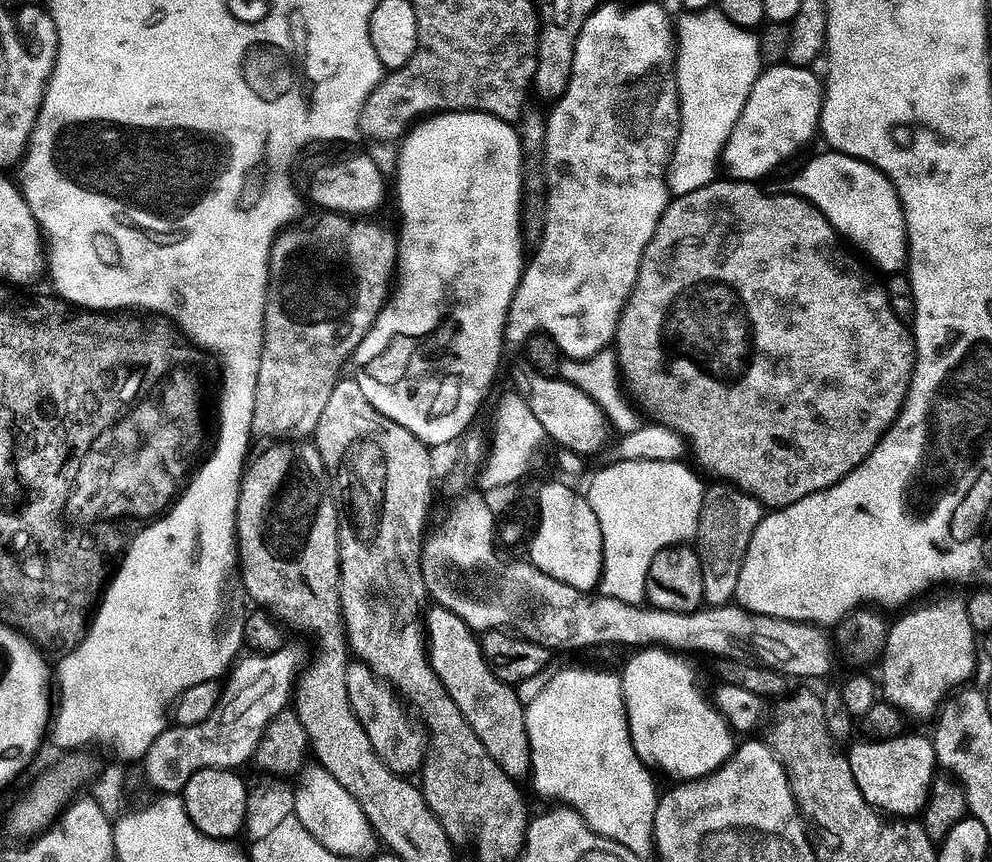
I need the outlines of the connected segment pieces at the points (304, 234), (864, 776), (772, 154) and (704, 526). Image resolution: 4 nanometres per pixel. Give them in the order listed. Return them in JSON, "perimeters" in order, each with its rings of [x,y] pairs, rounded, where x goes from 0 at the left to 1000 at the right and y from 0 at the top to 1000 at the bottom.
{"perimeters":[[[[328,245],[323,248],[320,255],[315,255],[311,260],[302,258],[294,266],[283,270],[278,276],[278,283],[274,287],[274,319],[272,321],[272,333],[270,335],[270,354],[267,362],[267,408],[264,413],[264,425],[260,429],[259,448],[259,473],[256,476],[257,505],[278,506],[274,508],[295,508],[302,510],[305,508],[318,507],[319,495],[325,485],[325,479],[333,468],[333,457],[337,457],[337,448],[345,440],[343,432],[347,427],[347,421],[354,419],[359,412],[361,401],[369,392],[369,387],[377,378],[377,374],[383,368],[383,358],[391,352],[393,347],[393,335],[397,329],[397,321],[401,316],[401,303],[403,300],[403,280],[400,270],[395,269],[387,260],[378,260],[375,253],[360,253],[341,246]]],[[[912,852],[900,858],[884,858],[870,856],[859,869],[854,869],[853,876],[861,893],[861,907],[865,907],[865,916],[873,926],[873,930],[888,943],[895,943],[908,949],[923,949],[930,943],[940,921],[940,910],[946,901],[944,871],[939,857],[931,854]]],[[[793,72],[767,84],[760,104],[756,104],[752,128],[748,128],[748,137],[744,137],[744,146],[740,146],[740,155],[730,171],[728,195],[737,208],[770,211],[781,195],[808,175],[822,158],[824,161],[832,99],[821,85],[819,79],[802,79]]],[[[718,559],[710,572],[706,609],[702,616],[701,635],[708,647],[708,666],[712,675],[711,702],[728,705],[742,696],[744,671],[756,638],[756,629],[770,604],[772,590],[766,580],[733,559]]]]}

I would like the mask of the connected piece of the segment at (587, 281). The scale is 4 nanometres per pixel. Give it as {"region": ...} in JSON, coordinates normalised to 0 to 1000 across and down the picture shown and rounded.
{"region":[[[606,3],[600,16],[591,26],[581,50],[579,77],[575,86],[575,100],[571,100],[571,109],[559,117],[557,130],[552,135],[552,154],[550,155],[550,197],[552,198],[552,229],[554,230],[554,248],[550,258],[550,271],[544,287],[539,289],[540,297],[531,303],[528,320],[520,338],[516,358],[512,365],[512,381],[508,384],[509,396],[513,400],[531,400],[537,390],[545,386],[552,390],[564,401],[566,410],[574,418],[593,418],[615,404],[621,393],[621,384],[625,377],[633,348],[641,335],[643,320],[647,313],[647,299],[659,276],[659,267],[663,267],[663,258],[667,258],[667,248],[671,248],[679,229],[673,220],[673,196],[677,193],[677,177],[681,174],[681,161],[685,158],[685,106],[681,94],[681,61],[683,59],[683,37],[679,23],[665,5],[637,5],[628,9],[625,5]]]}

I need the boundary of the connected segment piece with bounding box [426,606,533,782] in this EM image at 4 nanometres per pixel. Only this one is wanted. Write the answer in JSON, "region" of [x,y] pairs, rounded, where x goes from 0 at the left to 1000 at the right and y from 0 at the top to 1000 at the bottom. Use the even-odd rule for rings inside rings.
{"region":[[[435,703],[429,710],[429,746],[440,788],[446,791],[454,810],[458,810],[458,819],[466,824],[466,833],[470,833],[478,852],[482,852],[494,879],[500,882],[500,887],[515,905],[531,906],[537,899],[537,891],[530,818],[517,795],[503,788],[497,771],[488,761],[481,734],[476,732],[473,724],[466,722],[462,712],[445,703]]]}

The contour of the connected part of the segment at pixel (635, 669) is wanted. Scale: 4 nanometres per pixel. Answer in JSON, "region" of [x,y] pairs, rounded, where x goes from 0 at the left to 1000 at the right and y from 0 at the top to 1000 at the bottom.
{"region":[[[654,749],[642,755],[627,778],[634,847],[643,879],[654,892],[670,896],[677,907],[697,908],[723,896],[744,867],[741,848],[721,816],[708,803],[704,784],[691,760],[668,749]]]}

